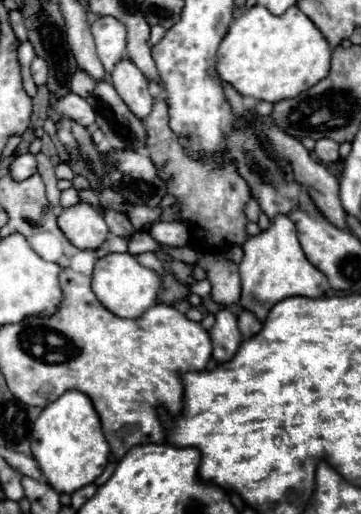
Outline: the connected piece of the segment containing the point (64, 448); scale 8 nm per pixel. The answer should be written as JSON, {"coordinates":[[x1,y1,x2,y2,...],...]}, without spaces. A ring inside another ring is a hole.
{"coordinates":[[66,391,60,399,50,403,34,423,32,455,44,473,44,479,58,493,72,495,74,491,94,483,108,463,108,443,100,429,100,419,92,401,80,391]]}

